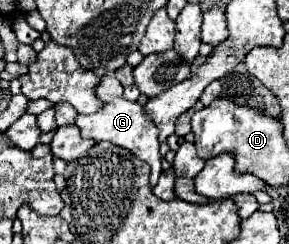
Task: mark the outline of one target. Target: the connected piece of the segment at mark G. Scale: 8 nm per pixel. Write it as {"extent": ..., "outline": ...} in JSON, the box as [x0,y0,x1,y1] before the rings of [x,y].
{"extent":[77,76,161,186],"outline":[[[103,76],[101,82],[95,88],[97,98],[101,98],[103,108],[97,114],[89,114],[89,116],[77,116],[77,128],[81,130],[81,134],[85,138],[91,138],[95,142],[111,142],[117,146],[123,146],[125,150],[133,152],[139,160],[145,160],[151,166],[151,186],[157,184],[157,178],[161,174],[161,156],[159,156],[159,142],[157,142],[157,128],[153,126],[153,122],[149,122],[143,114],[143,106],[139,106],[137,102],[129,102],[123,98],[123,86],[115,76]]]}

